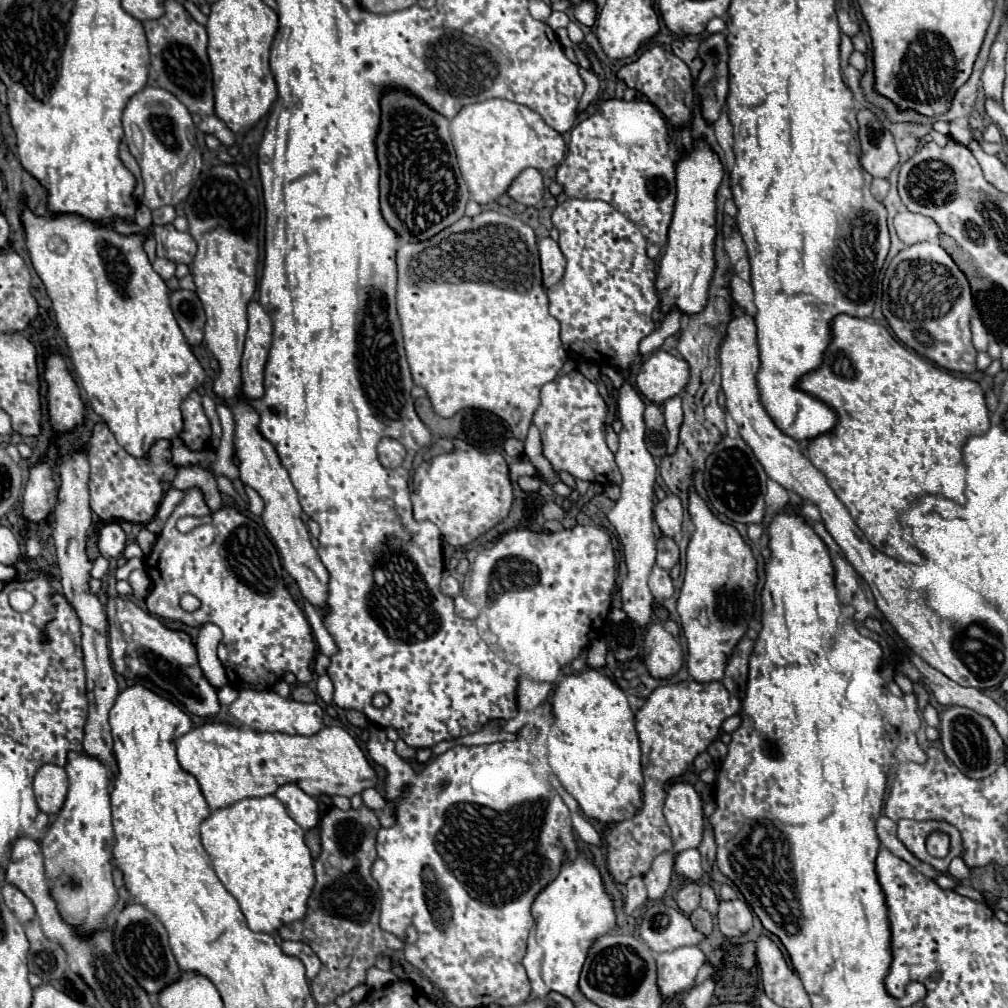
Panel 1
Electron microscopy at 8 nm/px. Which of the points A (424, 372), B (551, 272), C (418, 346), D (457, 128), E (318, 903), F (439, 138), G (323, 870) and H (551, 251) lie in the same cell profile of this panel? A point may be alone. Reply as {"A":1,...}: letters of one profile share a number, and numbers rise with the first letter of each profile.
{"A":1,"B":2,"C":1,"D":3,"E":4,"F":5,"G":4,"H":2}

